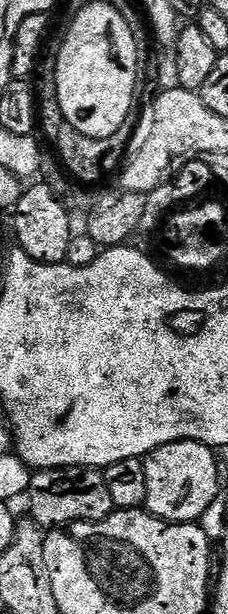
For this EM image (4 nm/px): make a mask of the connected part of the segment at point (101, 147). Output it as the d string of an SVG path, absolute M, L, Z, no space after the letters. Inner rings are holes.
M47 83L43 90L40 88L37 93L37 101L41 114L41 133L43 129L44 135L55 144L55 149L59 152L64 167L84 186L98 186L100 183L106 182L108 177L113 176L114 173L116 176L122 170L129 152L128 138L125 139L123 135L116 135L105 139L97 139L89 135L81 135L81 131L74 129L63 118L63 112L59 106L59 96L54 84ZM91 173L97 175L97 178L91 177Z

